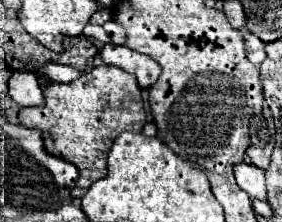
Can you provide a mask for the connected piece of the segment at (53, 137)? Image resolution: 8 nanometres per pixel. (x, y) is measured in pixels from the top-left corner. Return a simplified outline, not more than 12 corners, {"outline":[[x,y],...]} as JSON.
{"outline":[[95,66],[49,84],[19,122],[77,166],[81,198],[107,174],[111,142],[141,132],[133,74]]}

